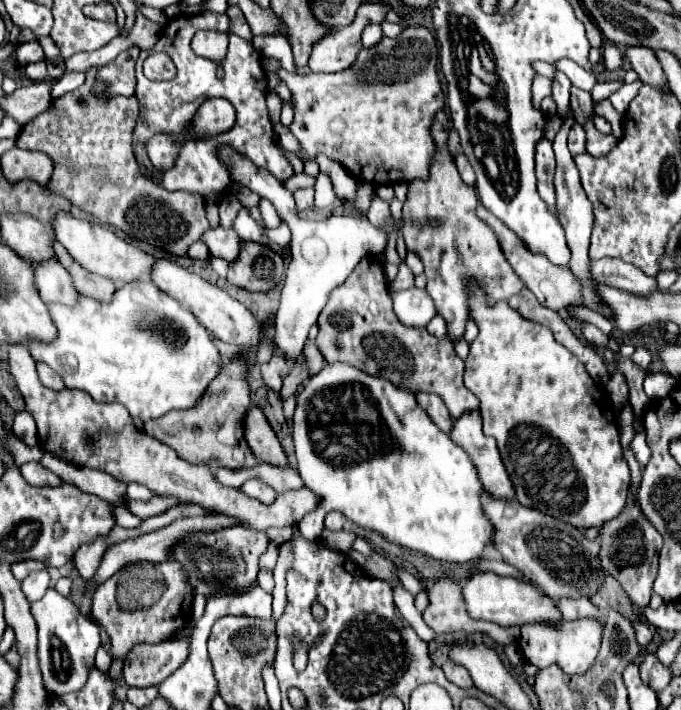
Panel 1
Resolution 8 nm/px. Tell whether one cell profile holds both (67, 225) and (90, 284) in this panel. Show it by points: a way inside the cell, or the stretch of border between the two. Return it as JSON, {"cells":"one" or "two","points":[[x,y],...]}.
{"cells":"two","points":[[55,241],[63,244],[68,254],[84,270],[113,280],[117,287]]}

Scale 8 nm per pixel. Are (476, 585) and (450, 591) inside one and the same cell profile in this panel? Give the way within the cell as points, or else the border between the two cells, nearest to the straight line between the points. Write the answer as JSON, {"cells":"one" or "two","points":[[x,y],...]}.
{"cells":"two","points":[[460,584],[461,597],[470,618],[493,622],[498,624],[498,626],[521,627]]}

